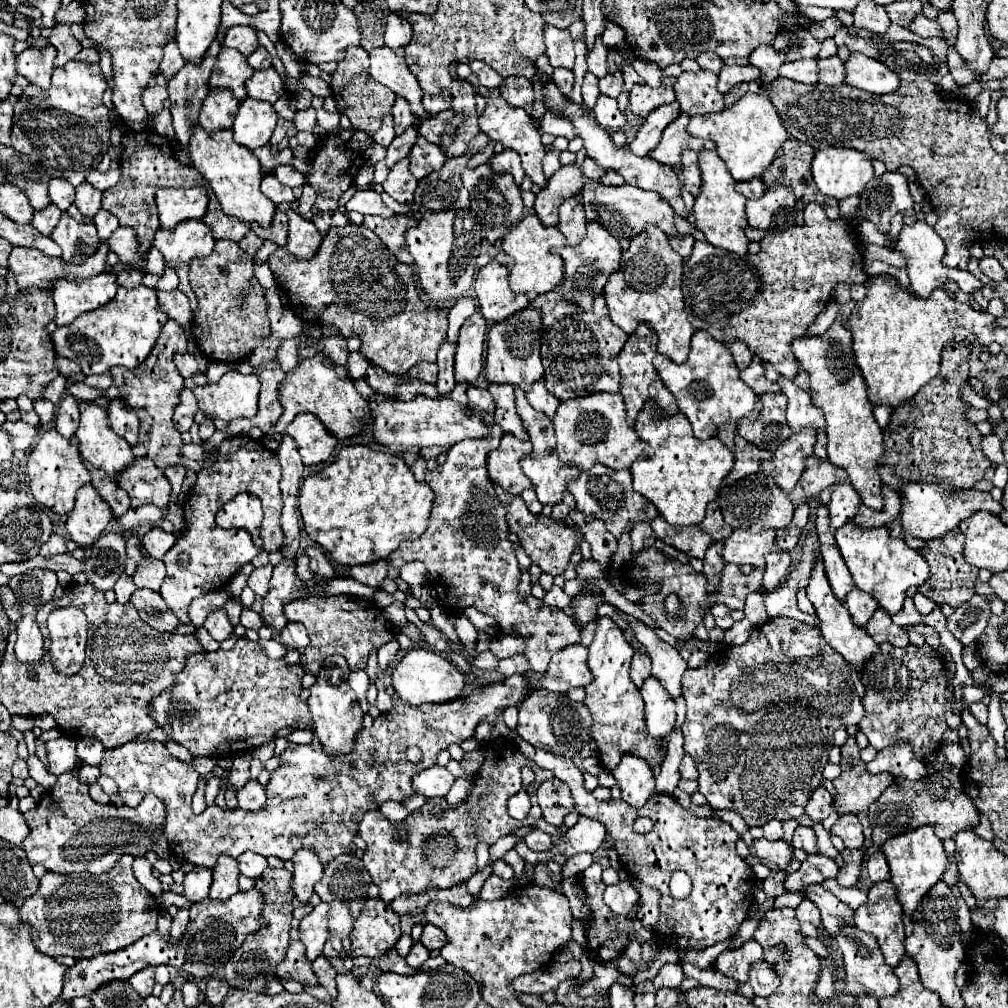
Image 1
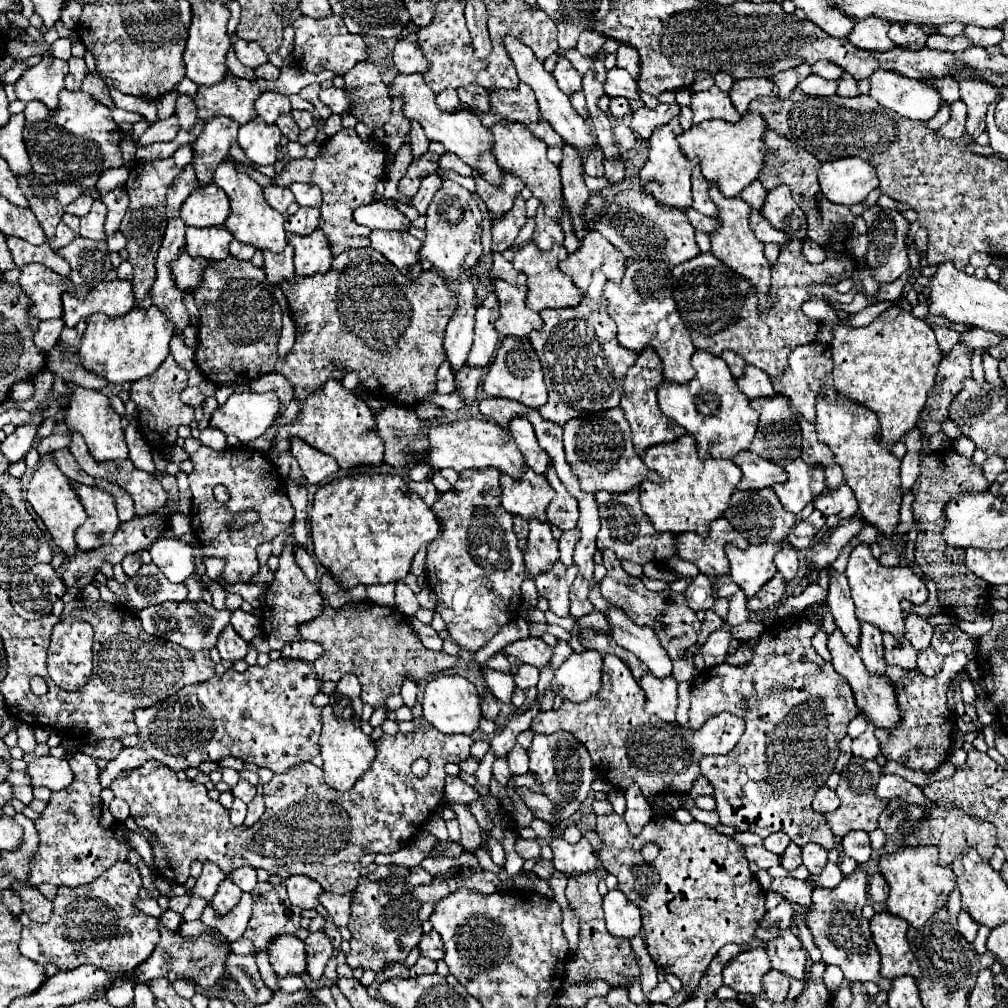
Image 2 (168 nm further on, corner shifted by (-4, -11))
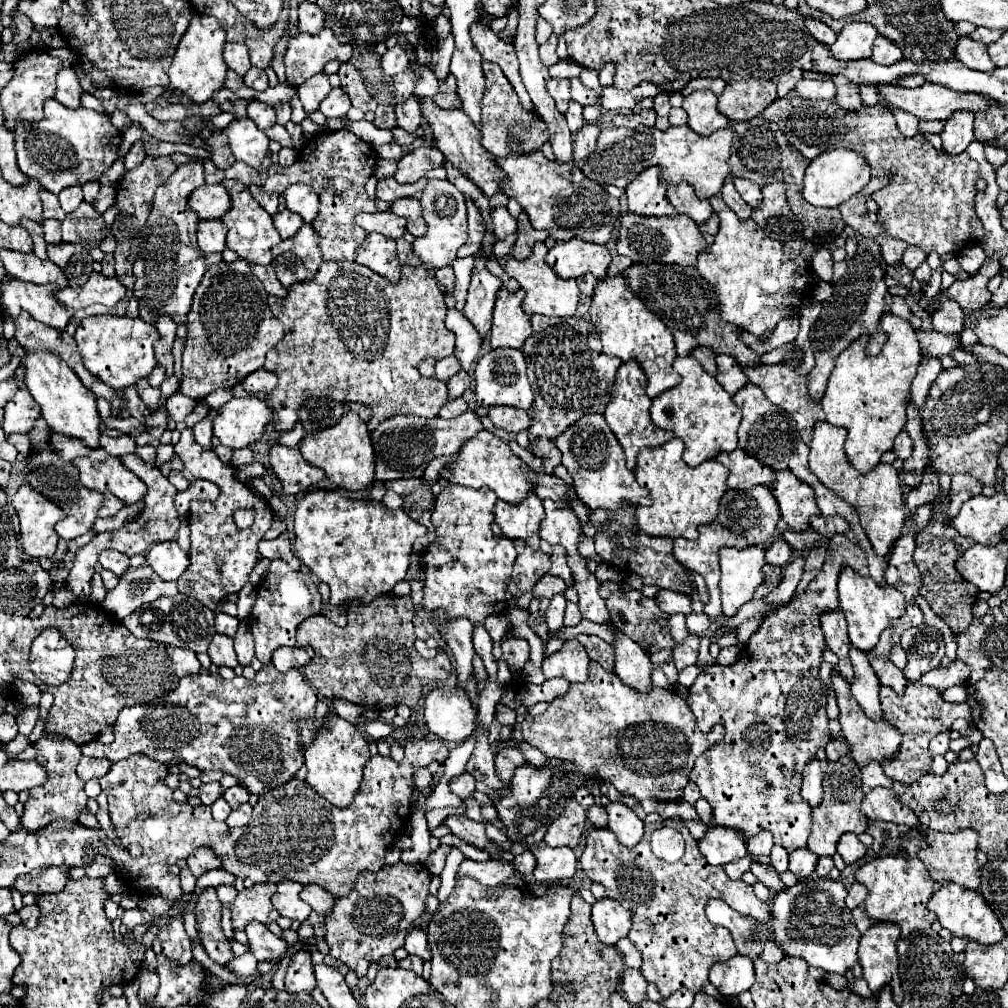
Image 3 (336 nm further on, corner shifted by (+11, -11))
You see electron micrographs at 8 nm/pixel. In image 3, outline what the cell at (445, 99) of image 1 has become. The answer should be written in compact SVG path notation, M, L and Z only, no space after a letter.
M449 33L443 41L439 41L433 49L433 67L435 67L435 75L437 79L445 79L447 71L449 71L449 61L451 55L455 51L455 41L453 41L453 33Z

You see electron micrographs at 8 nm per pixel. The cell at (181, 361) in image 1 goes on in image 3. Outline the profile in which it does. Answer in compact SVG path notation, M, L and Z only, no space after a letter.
M173 393L173 395L167 399L167 415L169 415L175 423L179 423L179 421L183 421L189 413L193 413L195 405L197 405L197 403L193 403L193 399L185 397L183 393Z

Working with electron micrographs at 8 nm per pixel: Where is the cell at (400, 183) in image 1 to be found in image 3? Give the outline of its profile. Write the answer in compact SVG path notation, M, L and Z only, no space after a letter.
M421 145L417 149L411 149L401 161L399 169L395 173L397 183L415 183L417 179L425 177L425 173L433 167L441 167L445 161L443 153L437 147Z

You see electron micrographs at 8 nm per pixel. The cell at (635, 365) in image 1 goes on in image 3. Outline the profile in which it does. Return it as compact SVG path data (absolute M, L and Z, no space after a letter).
M637 361L623 363L619 367L619 371L617 371L615 385L613 385L613 391L611 391L611 401L607 403L607 409L605 409L605 421L611 427L611 431L615 433L617 441L621 443L621 447L625 451L625 457L627 457L627 467L631 471L635 469L637 453L641 449L645 449L645 447L659 447L659 445L671 441L671 437L673 437L673 433L657 429L649 421L651 399L645 393L645 385L647 385L647 377L645 377L645 373L641 373L641 367L637 365Z

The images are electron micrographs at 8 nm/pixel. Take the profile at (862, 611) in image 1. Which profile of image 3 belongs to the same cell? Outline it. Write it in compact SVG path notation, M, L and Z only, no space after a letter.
M851 649L851 663L855 669L855 681L851 685L851 693L857 699L859 707L865 711L865 715L873 721L879 721L883 717L881 701L879 701L879 681L873 677L873 669L869 665L867 653L859 653L857 649Z

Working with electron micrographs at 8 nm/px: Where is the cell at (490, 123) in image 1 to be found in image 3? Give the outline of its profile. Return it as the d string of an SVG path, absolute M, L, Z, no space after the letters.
M537 151L525 157L513 157L511 153L507 159L497 159L497 163L507 173L501 181L503 193L523 207L533 229L545 229L555 241L579 237L589 243L607 245L613 239L613 227L621 215L619 199L611 197L599 183L587 179L573 161L549 161Z

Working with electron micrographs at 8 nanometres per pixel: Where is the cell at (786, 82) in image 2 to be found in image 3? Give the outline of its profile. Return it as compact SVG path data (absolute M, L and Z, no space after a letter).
M793 69L793 71L789 71L787 75L777 77L777 95L779 95L779 97L787 97L787 93L789 93L791 89L795 89L795 85L797 85L801 79L803 79L803 71L801 71L801 69Z

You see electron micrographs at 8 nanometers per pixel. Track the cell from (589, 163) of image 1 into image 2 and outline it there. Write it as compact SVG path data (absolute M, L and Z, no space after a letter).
M600 151L588 153L584 171L586 171L586 175L590 175L590 177L604 177L604 157L602 157Z

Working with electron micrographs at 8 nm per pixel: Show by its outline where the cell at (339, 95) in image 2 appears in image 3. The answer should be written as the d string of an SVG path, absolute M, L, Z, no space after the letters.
M341 87L333 89L319 105L319 111L325 117L345 117L349 109L351 109L351 101L349 101L347 93Z

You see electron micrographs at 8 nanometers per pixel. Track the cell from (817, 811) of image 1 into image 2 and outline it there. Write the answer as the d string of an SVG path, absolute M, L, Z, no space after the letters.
M826 785L818 789L818 793L816 793L814 801L812 801L814 811L816 811L816 813L822 813L822 815L830 813L830 811L832 811L832 809L836 809L838 805L840 805L840 801L838 801L836 793L834 793L832 789L828 789Z

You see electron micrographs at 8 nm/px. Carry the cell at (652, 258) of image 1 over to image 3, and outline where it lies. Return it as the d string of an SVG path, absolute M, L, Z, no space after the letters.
M621 275L607 277L597 283L589 313L603 343L603 353L619 357L621 361L637 361L647 375L647 395L651 399L681 383L681 377L671 367L677 355L669 329L655 313L649 313L649 309L645 309L645 305L639 297L635 297L635 293L627 289L625 279Z

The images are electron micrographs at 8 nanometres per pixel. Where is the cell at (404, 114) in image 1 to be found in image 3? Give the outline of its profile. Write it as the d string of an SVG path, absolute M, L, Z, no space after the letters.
M425 177L419 179L416 184L399 185L395 179L381 179L377 185L377 199L393 203L399 197L414 196L416 193L422 193L423 187L427 183Z

